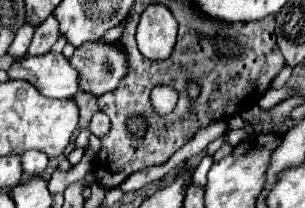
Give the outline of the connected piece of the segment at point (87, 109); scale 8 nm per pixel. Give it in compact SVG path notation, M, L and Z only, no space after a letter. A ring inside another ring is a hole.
M78 92L73 96L73 99L77 102L80 118L78 127L73 133L72 142L74 142L80 130L89 123L91 117L99 110L97 104L98 97L91 93Z

